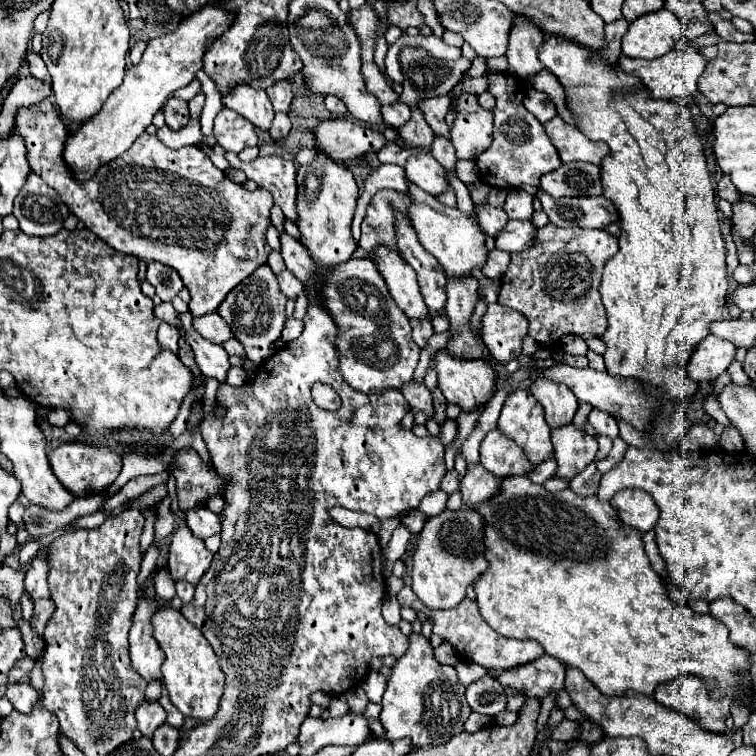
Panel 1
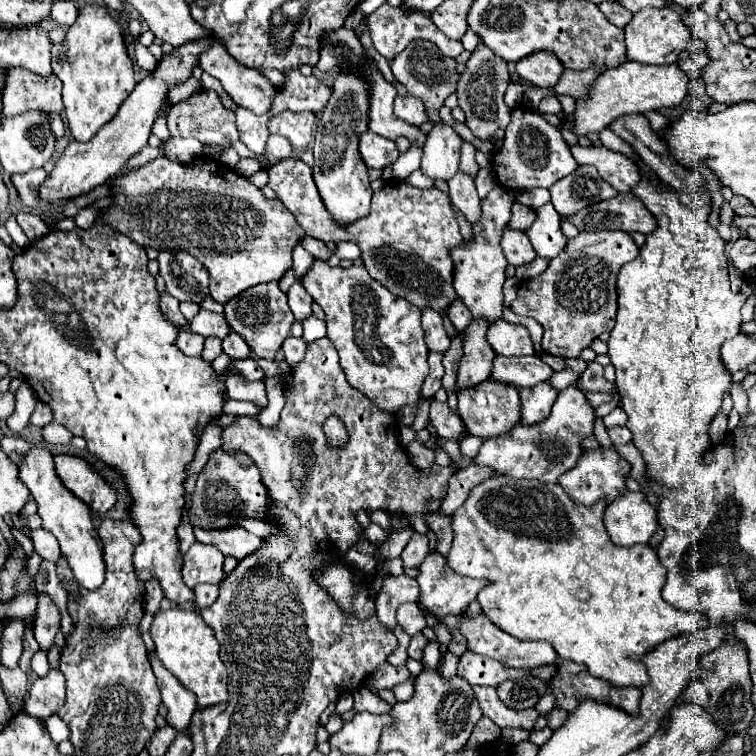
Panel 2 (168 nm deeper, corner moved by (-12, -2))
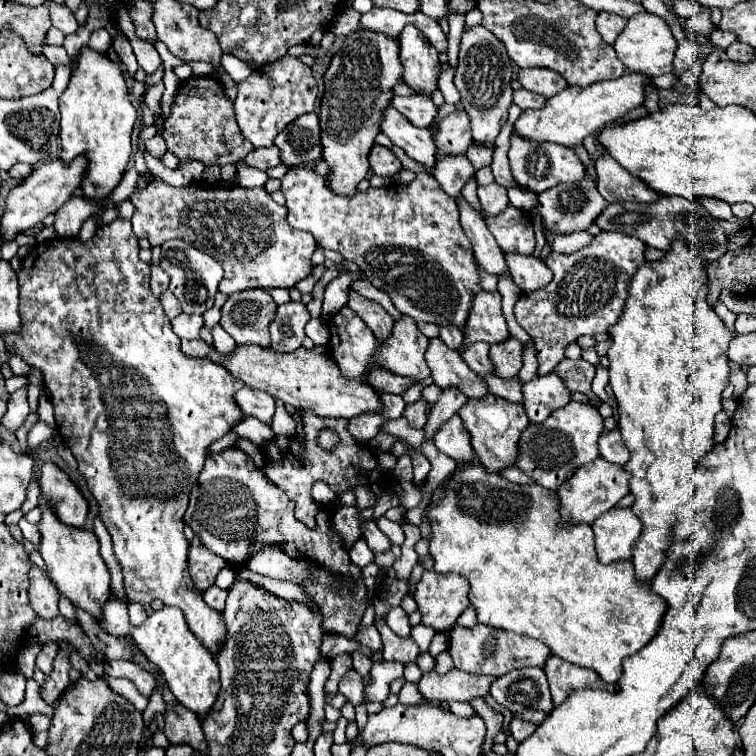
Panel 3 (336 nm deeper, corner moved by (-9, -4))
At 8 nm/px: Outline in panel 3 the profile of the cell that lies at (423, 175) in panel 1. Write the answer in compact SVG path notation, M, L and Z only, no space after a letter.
M455 111L439 123L439 133L435 135L437 153L441 153L441 151L465 153L471 141L473 139L471 139L469 115L465 111Z

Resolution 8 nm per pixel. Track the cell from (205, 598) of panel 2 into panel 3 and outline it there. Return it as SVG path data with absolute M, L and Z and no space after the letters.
M209 587L205 593L203 593L203 597L205 597L205 603L209 605L209 607L213 607L215 611L223 611L225 609L225 599L227 599L227 591L229 589L219 589L219 587Z

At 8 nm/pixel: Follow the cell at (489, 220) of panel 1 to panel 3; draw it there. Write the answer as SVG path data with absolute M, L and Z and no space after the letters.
M505 255L505 261L511 271L513 283L521 291L543 289L553 279L553 271L543 261L531 255Z

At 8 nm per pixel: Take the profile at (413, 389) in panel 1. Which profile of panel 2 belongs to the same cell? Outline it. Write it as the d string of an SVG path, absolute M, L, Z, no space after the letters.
M432 399L432 403L430 403L430 423L436 427L440 437L454 439L454 441L460 439L462 433L466 431L464 427L460 427L460 425L464 425L462 419L450 411L448 403L440 403L436 399Z

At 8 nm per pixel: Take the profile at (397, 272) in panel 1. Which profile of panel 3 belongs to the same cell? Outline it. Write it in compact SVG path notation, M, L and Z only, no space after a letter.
M441 339L429 341L425 359L435 385L439 385L443 391L449 387L457 387L469 399L481 399L489 393L485 379L471 371L461 355L457 355L457 351L449 351L445 343L441 343Z

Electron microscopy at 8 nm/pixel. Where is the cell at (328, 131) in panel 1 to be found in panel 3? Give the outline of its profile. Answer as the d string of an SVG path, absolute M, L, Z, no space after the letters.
M375 145L373 151L369 153L369 161L371 161L371 171L379 177L393 177L397 171L401 171L401 163L399 159L381 145Z

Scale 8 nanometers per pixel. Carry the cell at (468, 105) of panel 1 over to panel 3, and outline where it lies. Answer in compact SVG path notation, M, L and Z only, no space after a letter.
M467 27L459 45L459 67L455 75L455 87L461 93L461 103L471 117L473 139L479 143L495 143L501 127L507 123L507 111L513 103L511 89L513 65L505 51L505 45L485 27Z

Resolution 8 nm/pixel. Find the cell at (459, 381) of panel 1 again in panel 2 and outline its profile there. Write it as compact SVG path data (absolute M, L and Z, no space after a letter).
M486 379L470 389L460 389L460 393L456 395L458 395L458 415L462 417L470 435L490 439L496 435L506 435L518 423L520 397L514 385L504 385L500 381Z

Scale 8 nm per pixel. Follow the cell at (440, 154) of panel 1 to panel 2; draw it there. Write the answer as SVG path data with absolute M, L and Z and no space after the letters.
M458 171L450 181L450 199L452 203L466 215L468 223L474 223L480 217L480 197L476 193L476 185L472 175Z

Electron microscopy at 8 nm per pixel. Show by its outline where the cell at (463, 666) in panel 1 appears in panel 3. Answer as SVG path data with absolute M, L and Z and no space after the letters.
M513 717L513 721L511 721L511 735L515 737L515 741L527 739L529 735L533 735L535 729L537 729L535 723L525 723L525 721L517 719L517 717Z

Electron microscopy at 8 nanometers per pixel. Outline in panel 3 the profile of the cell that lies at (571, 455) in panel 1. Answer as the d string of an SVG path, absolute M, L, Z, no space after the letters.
M595 459L593 463L587 463L585 467L579 467L571 479L567 479L571 489L565 489L565 483L557 489L559 495L559 515L561 523L577 525L577 523L587 523L591 525L599 515L609 511L619 499L623 499L629 493L629 485L625 485L625 471L621 467L615 467L613 463L607 463L605 459Z

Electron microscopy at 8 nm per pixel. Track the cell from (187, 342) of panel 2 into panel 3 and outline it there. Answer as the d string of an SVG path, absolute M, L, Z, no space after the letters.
M193 339L193 341L181 341L181 351L187 357L199 357L209 359L221 367L225 367L233 377L241 379L251 389L259 389L269 393L275 399L281 399L285 405L291 405L301 411L313 411L319 417L341 417L341 419L353 419L361 413L381 413L383 403L381 397L373 387L367 383L361 383L357 379L345 379L333 359L333 353L329 347L315 347L305 349L299 347L293 353L277 353L271 347L259 347L255 343L237 345L233 353L221 355L213 345Z

